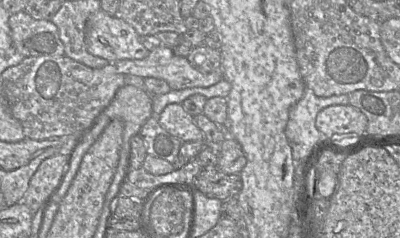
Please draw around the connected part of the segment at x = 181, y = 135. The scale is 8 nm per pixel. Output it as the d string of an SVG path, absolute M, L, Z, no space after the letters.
M168 104L158 117L158 122L168 133L181 142L205 142L204 134L182 104Z

